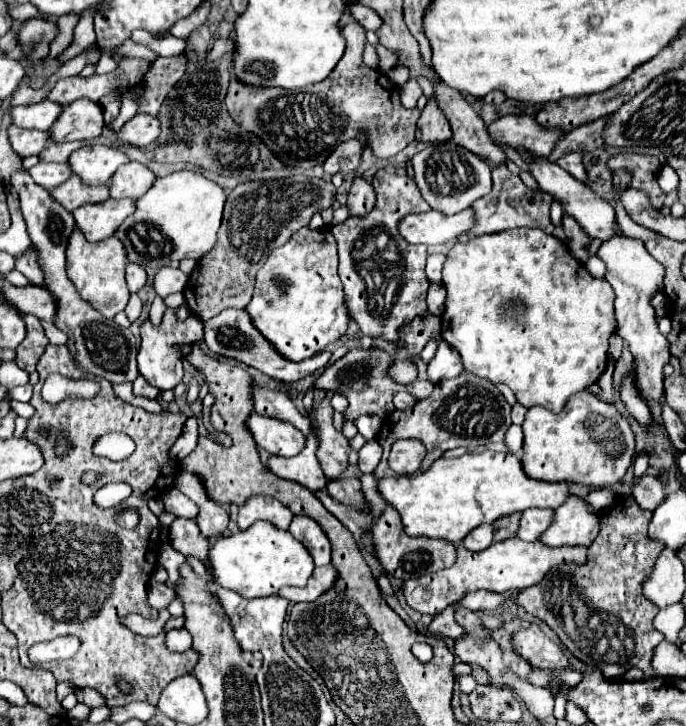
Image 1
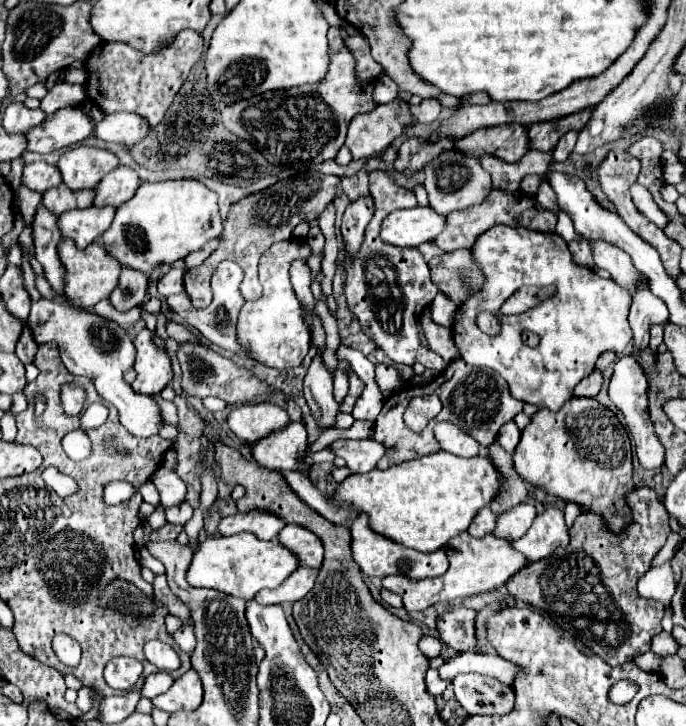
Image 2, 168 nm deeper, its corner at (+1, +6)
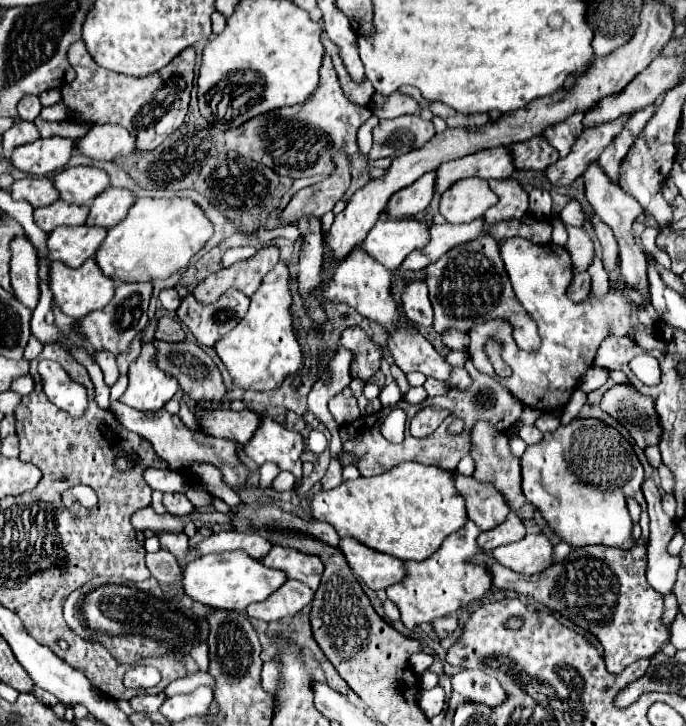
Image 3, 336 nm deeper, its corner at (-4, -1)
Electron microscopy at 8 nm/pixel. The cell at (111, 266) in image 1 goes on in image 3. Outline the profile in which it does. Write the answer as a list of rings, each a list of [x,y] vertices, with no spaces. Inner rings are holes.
[[[87,259],[77,269],[63,267],[63,263],[51,263],[49,265],[49,289],[53,293],[55,307],[59,307],[67,317],[83,319],[83,315],[95,311],[97,307],[105,307],[105,303],[111,301],[111,295],[115,293],[115,283],[111,283],[111,279],[101,275],[99,267],[95,267],[95,259]]]

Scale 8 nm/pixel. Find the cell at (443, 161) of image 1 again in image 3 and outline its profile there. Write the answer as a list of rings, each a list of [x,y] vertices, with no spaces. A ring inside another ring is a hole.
[[[463,179],[441,195],[439,213],[449,223],[471,223],[481,219],[489,207],[497,203],[497,195],[481,179]]]

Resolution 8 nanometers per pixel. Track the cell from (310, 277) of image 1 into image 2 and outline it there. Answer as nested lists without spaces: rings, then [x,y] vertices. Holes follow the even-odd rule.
[[[288,238],[288,240],[272,244],[266,250],[266,254],[262,254],[262,258],[260,258],[258,272],[260,272],[260,284],[262,284],[264,292],[262,292],[262,296],[258,300],[246,302],[242,312],[240,312],[240,318],[238,318],[238,342],[244,344],[250,350],[250,356],[254,360],[258,360],[260,364],[266,364],[266,366],[272,366],[272,368],[280,368],[280,370],[282,368],[294,368],[308,354],[308,348],[310,348],[310,342],[312,342],[310,340],[312,332],[310,332],[310,326],[304,320],[304,308],[302,308],[298,296],[296,296],[296,292],[294,292],[294,288],[290,284],[290,264],[294,260],[308,262],[312,254],[314,252],[312,252],[312,248],[310,248],[306,238]]]

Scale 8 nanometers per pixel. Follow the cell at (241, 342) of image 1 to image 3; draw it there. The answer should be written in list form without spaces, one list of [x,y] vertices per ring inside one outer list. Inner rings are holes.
[[[229,289],[215,303],[203,305],[191,293],[181,301],[177,319],[195,335],[201,345],[213,347],[227,331],[231,331],[247,313],[249,297]]]

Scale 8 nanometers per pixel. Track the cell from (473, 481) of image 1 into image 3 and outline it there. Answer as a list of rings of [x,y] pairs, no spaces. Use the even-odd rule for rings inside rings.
[[[399,463],[391,471],[375,477],[357,477],[345,481],[331,491],[319,491],[311,499],[311,515],[327,521],[339,537],[353,537],[359,543],[387,553],[401,561],[423,561],[431,557],[447,535],[463,527],[467,509],[463,497],[457,495],[451,477],[455,471],[439,471],[439,467],[423,467],[421,463]]]

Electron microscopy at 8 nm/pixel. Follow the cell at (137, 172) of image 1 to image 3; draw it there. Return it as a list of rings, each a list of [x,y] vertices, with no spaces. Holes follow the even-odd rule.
[[[109,187],[97,199],[93,199],[85,225],[105,227],[105,229],[113,227],[127,215],[133,201],[135,201],[135,195],[131,191]]]

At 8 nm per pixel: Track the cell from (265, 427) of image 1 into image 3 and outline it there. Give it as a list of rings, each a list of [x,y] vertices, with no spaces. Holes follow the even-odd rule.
[[[203,409],[197,417],[197,425],[205,435],[227,437],[237,443],[247,443],[247,439],[251,439],[251,435],[255,433],[257,423],[259,417],[251,409]]]

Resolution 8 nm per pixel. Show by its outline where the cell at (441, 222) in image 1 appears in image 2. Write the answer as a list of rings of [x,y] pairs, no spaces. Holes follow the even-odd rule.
[[[430,206],[398,210],[382,222],[382,240],[398,246],[420,246],[434,240],[446,228],[446,216],[440,216]]]

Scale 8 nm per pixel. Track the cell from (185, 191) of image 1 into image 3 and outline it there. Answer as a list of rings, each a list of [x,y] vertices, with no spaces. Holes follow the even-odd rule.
[[[187,197],[173,199],[137,199],[129,215],[107,231],[105,241],[95,253],[95,261],[103,275],[113,281],[155,281],[185,269],[195,253],[201,251],[205,241],[213,235],[213,225]]]

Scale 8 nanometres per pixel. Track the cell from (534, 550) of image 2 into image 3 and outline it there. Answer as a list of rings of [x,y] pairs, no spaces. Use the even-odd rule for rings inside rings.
[[[527,535],[517,543],[509,543],[503,547],[497,547],[491,551],[491,557],[495,557],[503,567],[533,575],[551,565],[553,547],[545,535]]]

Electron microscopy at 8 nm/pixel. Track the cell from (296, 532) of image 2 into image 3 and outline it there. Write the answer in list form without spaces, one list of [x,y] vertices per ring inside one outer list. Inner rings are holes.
[[[271,547],[271,551],[261,561],[265,567],[279,569],[287,575],[287,579],[297,579],[313,591],[317,591],[319,587],[323,563],[315,555],[305,555],[291,547]]]

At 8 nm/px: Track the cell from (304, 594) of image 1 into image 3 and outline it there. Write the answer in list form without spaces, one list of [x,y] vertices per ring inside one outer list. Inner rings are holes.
[[[289,579],[275,591],[275,595],[267,597],[265,601],[251,603],[247,607],[247,615],[251,619],[259,619],[259,621],[269,623],[269,621],[283,619],[287,615],[295,615],[311,601],[313,601],[313,591],[307,585]]]

